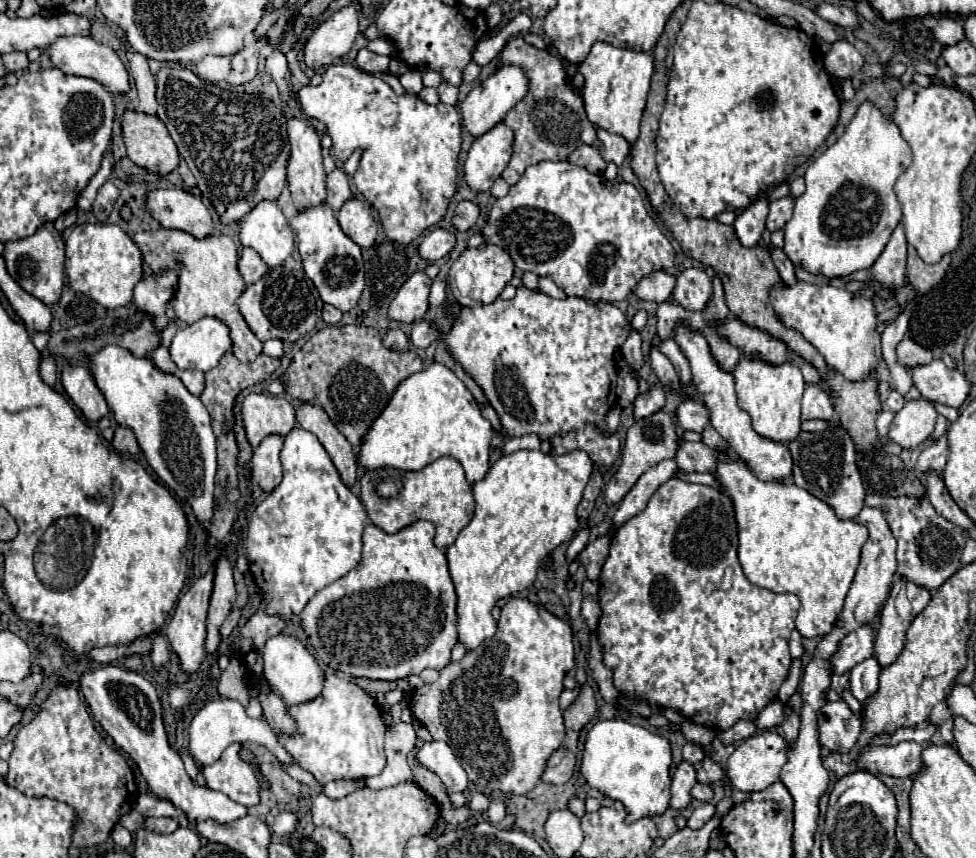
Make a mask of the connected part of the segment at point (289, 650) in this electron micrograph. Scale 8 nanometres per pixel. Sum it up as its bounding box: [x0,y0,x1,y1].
[262,633,324,705]

